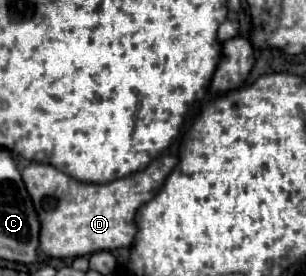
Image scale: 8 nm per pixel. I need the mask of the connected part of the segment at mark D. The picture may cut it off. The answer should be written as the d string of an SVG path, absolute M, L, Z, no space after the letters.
M163 154L145 170L109 184L85 184L49 164L29 164L23 170L23 182L41 222L39 250L49 258L77 258L99 250L129 248L137 232L135 212L161 190L175 164L175 156Z

